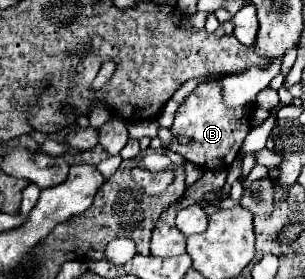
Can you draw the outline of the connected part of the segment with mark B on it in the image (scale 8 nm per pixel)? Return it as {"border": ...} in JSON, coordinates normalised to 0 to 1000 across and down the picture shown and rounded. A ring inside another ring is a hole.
{"border":[[[695,290],[695,297],[662,297],[649,305],[584,384],[570,448],[564,448],[564,541],[590,548],[603,570],[630,577],[636,591],[662,606],[748,606],[761,577],[780,556],[780,534],[793,527],[793,505],[826,462],[826,405],[839,376],[807,369],[787,384],[741,384],[734,348],[728,348],[728,305]],[[577,484],[603,484],[623,498],[616,520],[590,520],[577,505]]]}

